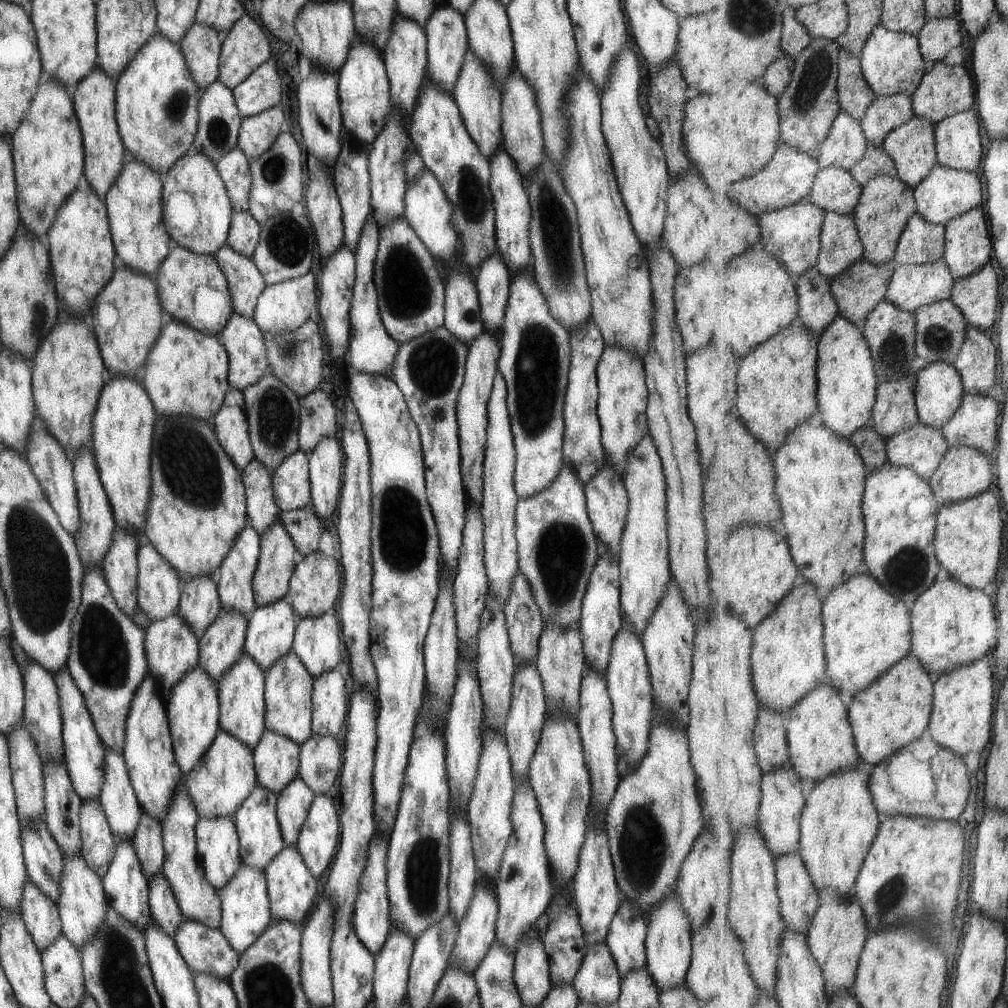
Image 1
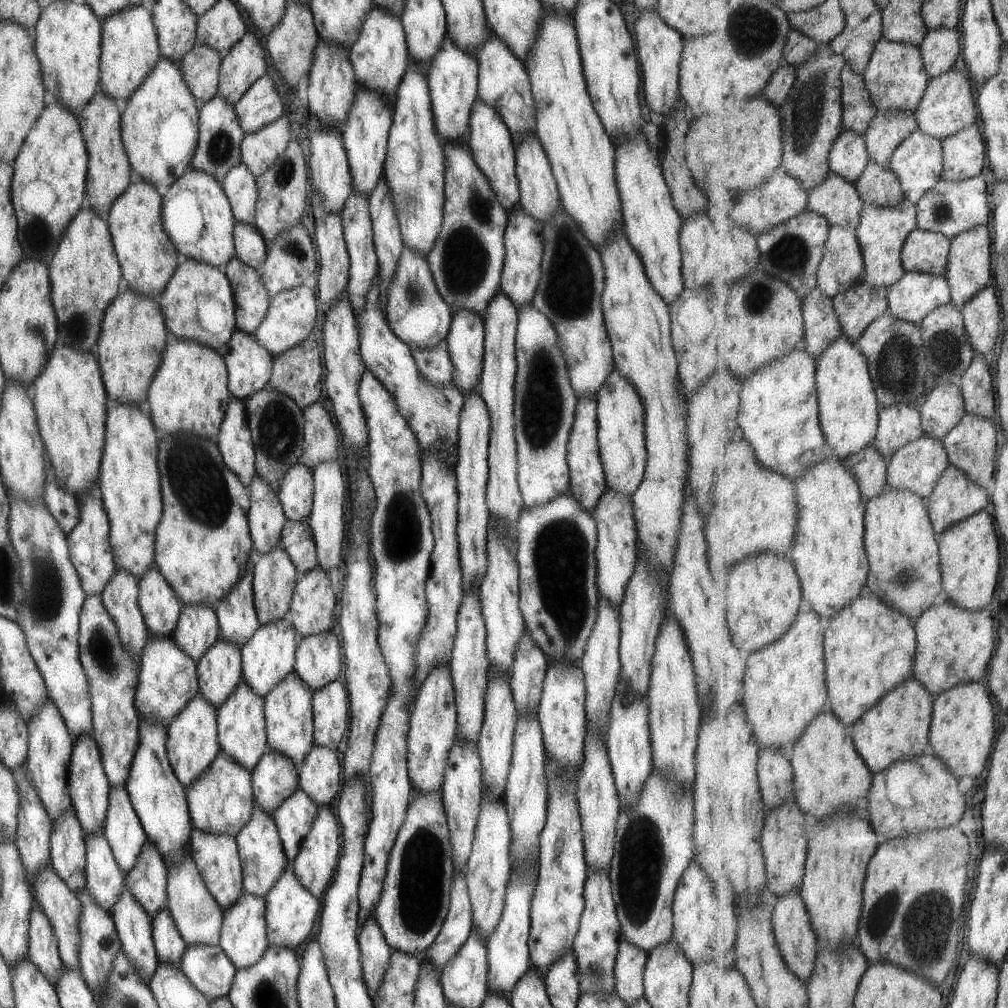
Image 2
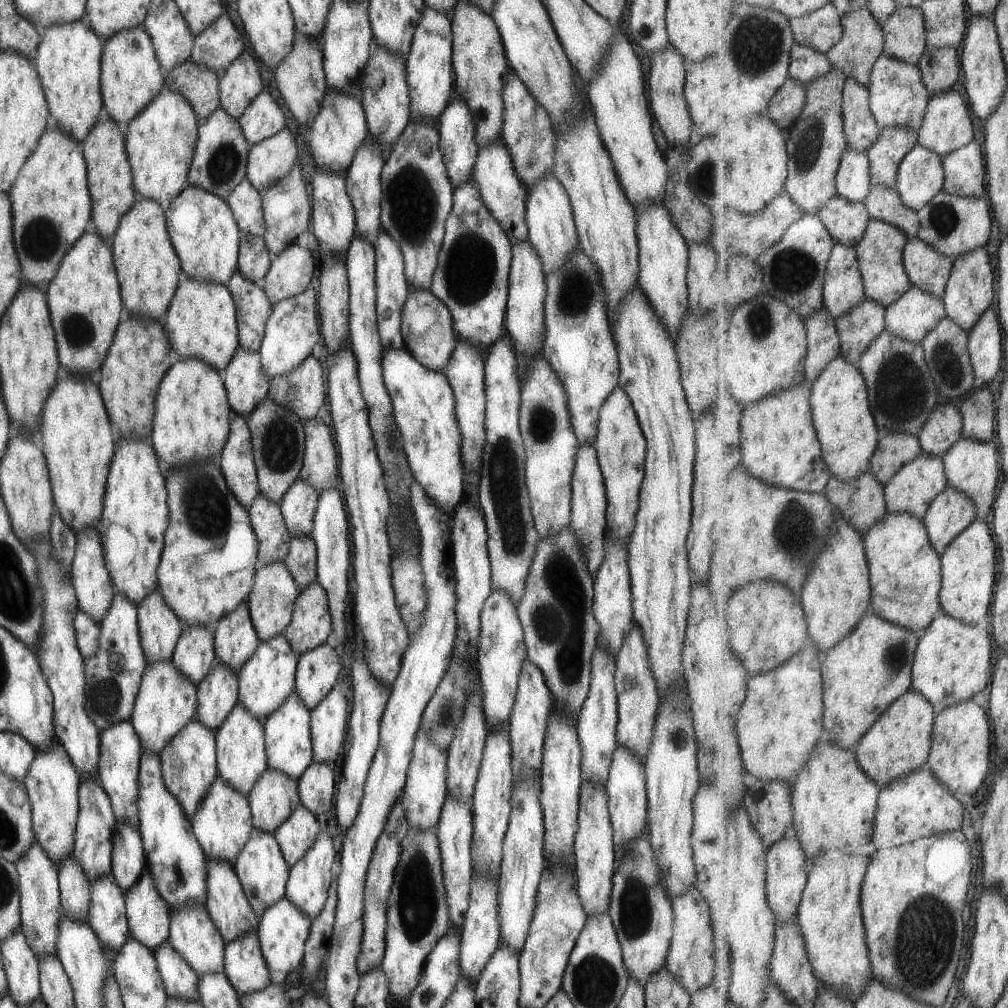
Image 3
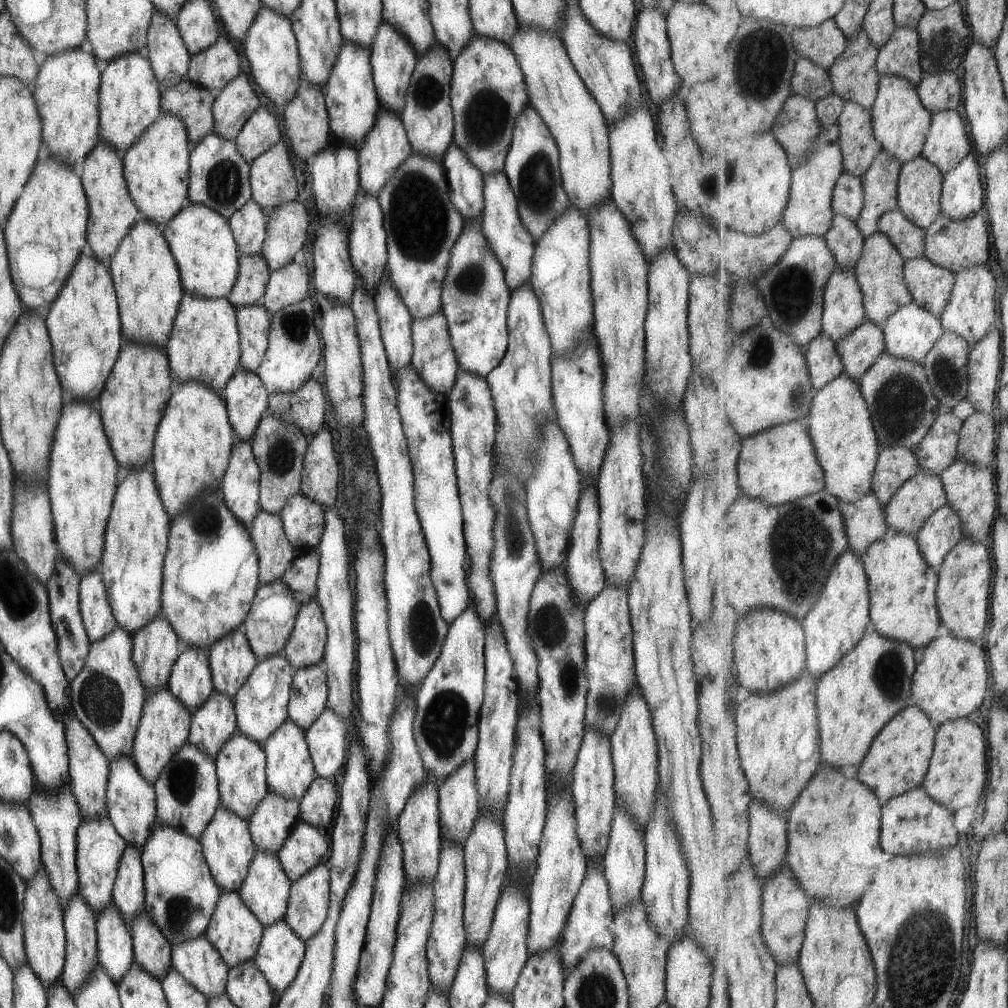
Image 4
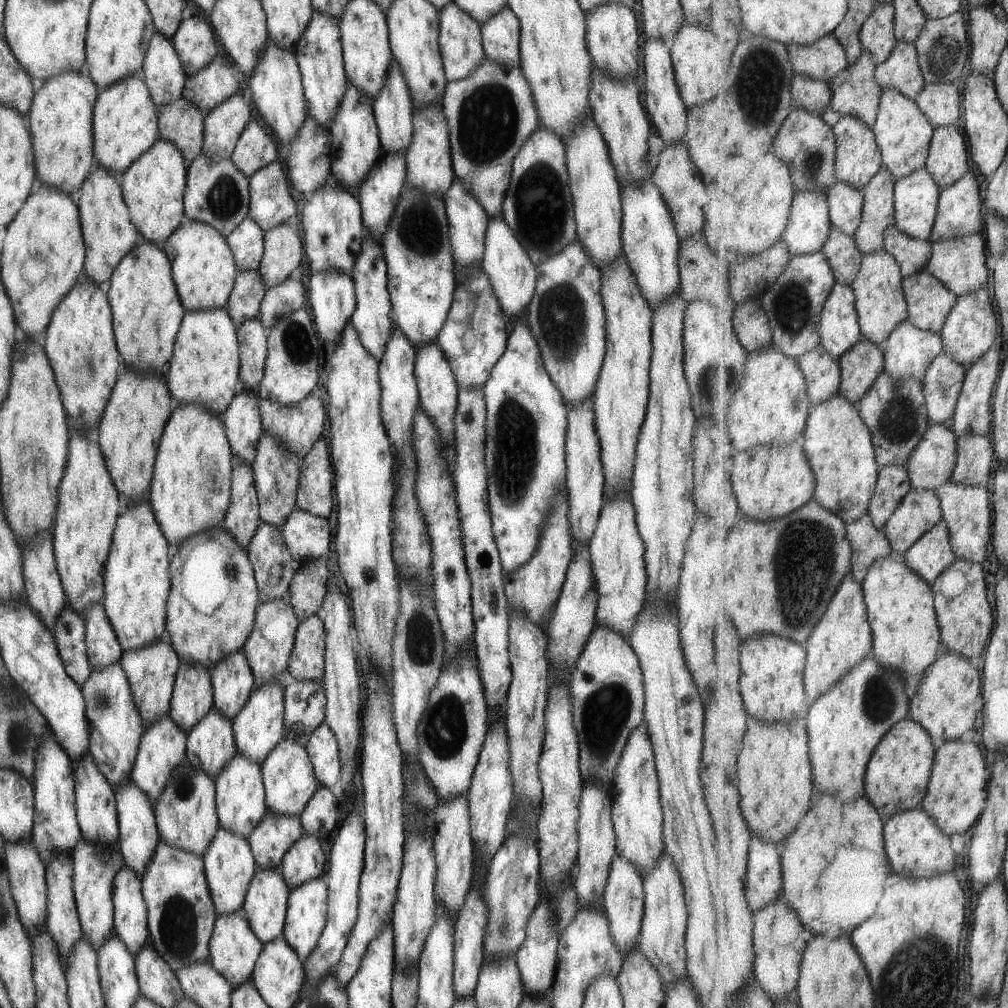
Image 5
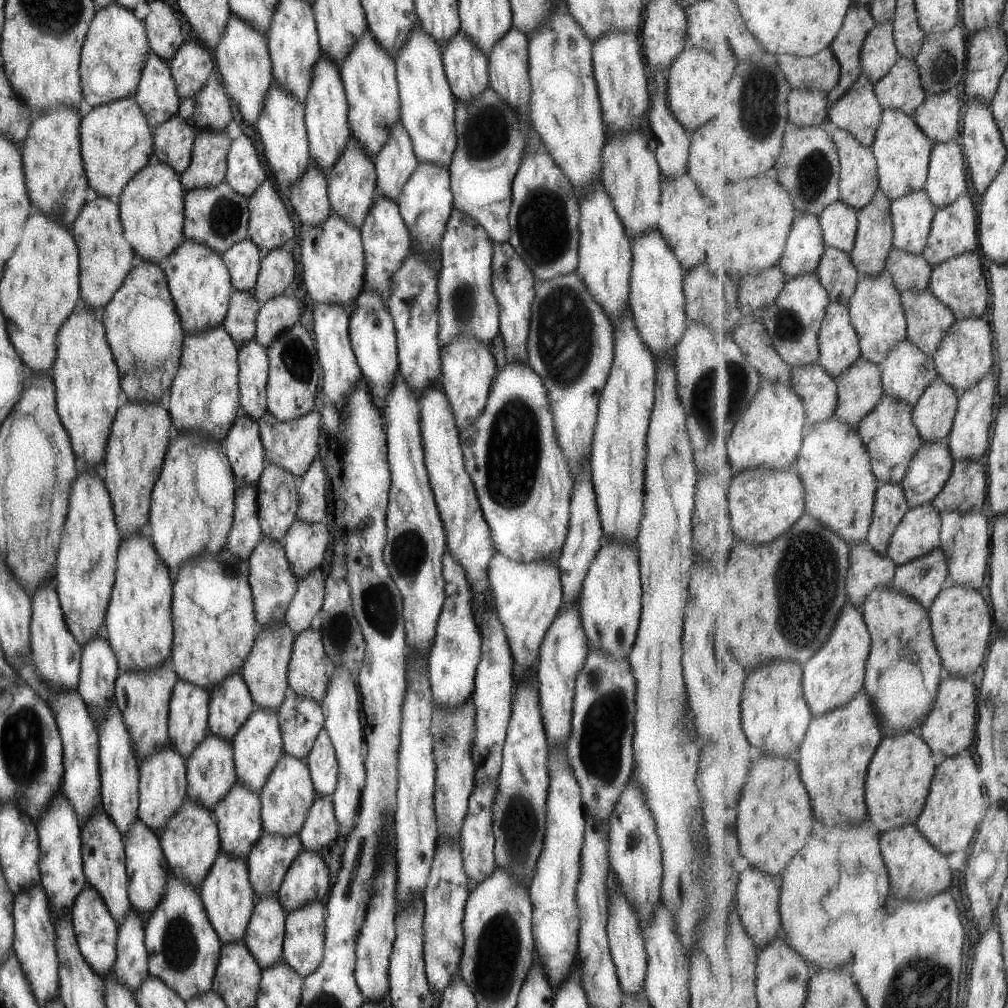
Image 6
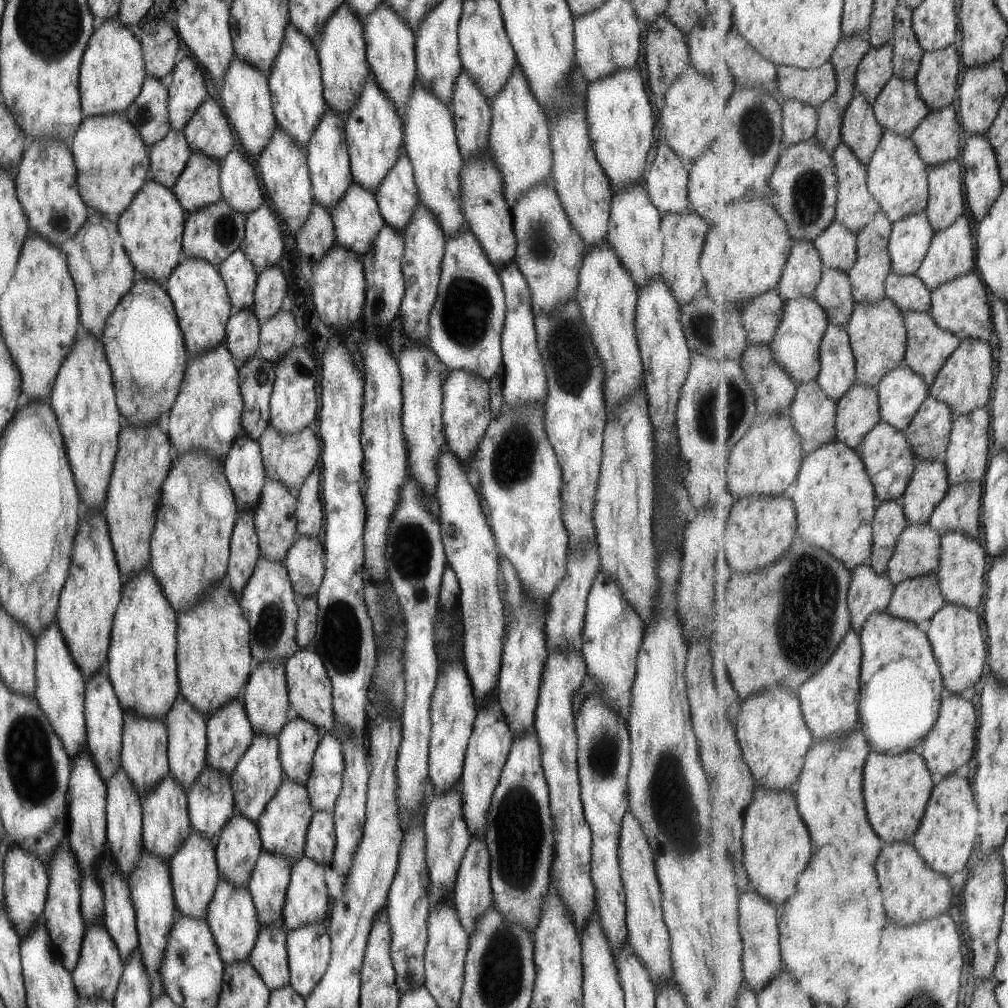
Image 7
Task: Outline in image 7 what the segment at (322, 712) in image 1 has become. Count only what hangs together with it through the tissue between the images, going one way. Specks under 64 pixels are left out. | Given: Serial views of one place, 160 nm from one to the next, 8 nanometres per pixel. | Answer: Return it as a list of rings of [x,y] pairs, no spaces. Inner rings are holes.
[[[325,733],[316,746],[309,778],[304,787],[313,811],[331,813],[342,785],[344,769],[340,742]]]

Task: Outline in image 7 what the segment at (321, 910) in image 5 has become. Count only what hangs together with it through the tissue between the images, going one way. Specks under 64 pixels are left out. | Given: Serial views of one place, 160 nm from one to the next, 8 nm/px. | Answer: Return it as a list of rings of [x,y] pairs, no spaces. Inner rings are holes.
[[[307,923],[286,930],[289,985],[305,998],[319,982],[330,959],[328,930],[321,923]]]

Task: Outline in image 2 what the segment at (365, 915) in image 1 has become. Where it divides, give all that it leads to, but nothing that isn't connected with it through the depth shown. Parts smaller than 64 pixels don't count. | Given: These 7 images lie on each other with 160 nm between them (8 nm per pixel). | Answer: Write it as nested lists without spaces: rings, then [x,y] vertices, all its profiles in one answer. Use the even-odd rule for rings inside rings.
[[[374,912],[363,923],[363,926],[359,927],[357,940],[360,950],[362,981],[372,998],[388,967],[391,950],[374,919]]]

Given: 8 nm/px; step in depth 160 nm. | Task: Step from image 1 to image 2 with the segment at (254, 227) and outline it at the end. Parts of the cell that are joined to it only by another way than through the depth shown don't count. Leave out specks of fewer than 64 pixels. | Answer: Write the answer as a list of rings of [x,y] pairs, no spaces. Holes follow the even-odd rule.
[[[235,221],[232,230],[234,254],[243,264],[259,270],[266,253],[266,244],[254,225]]]

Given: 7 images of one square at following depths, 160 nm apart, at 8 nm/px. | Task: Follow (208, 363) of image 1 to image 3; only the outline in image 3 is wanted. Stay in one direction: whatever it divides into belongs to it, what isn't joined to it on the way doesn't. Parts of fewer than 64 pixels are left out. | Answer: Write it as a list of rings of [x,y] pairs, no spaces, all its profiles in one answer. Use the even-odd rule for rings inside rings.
[[[178,358],[159,382],[149,436],[163,474],[191,461],[218,460],[230,429],[230,416],[219,373],[198,358]]]

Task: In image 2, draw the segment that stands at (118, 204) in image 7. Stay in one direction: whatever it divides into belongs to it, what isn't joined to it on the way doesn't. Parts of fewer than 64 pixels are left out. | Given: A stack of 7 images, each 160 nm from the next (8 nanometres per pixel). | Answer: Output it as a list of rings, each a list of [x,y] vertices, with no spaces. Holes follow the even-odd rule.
[[[139,4],[109,15],[100,25],[98,90],[112,99],[126,100],[160,59],[151,13]]]

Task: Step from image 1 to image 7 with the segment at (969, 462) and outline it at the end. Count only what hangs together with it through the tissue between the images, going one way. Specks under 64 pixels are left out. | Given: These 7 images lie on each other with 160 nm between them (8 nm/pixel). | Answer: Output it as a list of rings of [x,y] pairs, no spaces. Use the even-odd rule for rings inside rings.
[[[932,573],[898,584],[887,611],[895,618],[925,627],[945,605],[939,579]]]

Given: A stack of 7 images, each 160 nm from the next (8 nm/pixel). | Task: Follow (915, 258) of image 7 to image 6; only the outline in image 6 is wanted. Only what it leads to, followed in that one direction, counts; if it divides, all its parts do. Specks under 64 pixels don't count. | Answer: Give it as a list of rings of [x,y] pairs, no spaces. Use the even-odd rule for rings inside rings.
[[[925,188],[893,201],[894,248],[924,254],[937,212]]]

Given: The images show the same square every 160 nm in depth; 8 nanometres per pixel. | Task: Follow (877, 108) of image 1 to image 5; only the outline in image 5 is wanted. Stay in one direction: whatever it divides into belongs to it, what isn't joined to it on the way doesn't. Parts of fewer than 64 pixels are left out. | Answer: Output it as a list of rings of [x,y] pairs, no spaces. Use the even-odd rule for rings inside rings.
[[[886,167],[865,186],[863,220],[854,237],[864,256],[884,250],[887,228],[896,224],[895,186],[894,175]]]

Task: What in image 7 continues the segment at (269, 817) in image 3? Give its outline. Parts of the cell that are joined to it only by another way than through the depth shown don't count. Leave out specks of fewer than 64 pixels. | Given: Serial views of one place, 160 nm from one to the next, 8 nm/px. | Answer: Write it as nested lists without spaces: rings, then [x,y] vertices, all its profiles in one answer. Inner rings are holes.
[[[261,851],[248,882],[248,891],[261,927],[281,925],[281,911],[290,879],[291,863],[275,853]]]

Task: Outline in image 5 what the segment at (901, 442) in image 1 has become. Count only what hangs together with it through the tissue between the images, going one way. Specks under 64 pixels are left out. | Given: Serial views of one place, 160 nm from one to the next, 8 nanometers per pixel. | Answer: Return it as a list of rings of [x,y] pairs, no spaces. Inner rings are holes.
[[[912,489],[883,530],[896,555],[904,556],[943,520],[942,503],[937,492]]]

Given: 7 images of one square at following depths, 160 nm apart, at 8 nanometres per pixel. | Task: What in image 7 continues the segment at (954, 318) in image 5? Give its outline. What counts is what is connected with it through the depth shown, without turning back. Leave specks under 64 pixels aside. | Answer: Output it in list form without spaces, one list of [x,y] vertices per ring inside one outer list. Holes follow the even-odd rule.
[[[971,339],[961,342],[955,354],[939,371],[937,380],[930,388],[930,396],[947,403],[955,418],[971,414],[975,409],[989,407],[992,400],[991,386],[993,386],[993,376],[995,376],[989,344]]]

